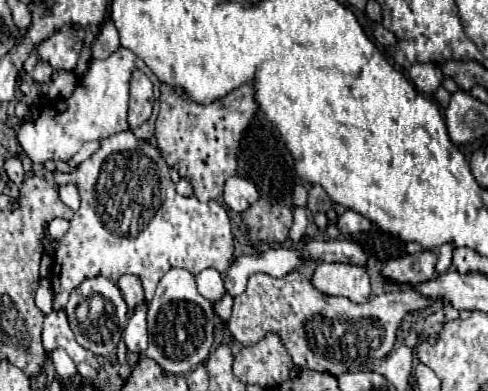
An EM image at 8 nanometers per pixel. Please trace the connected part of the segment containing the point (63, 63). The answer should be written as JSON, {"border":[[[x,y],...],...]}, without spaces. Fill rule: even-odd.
{"border":[[[61,29],[43,39],[37,53],[57,71],[73,71],[83,47],[83,29]]]}

